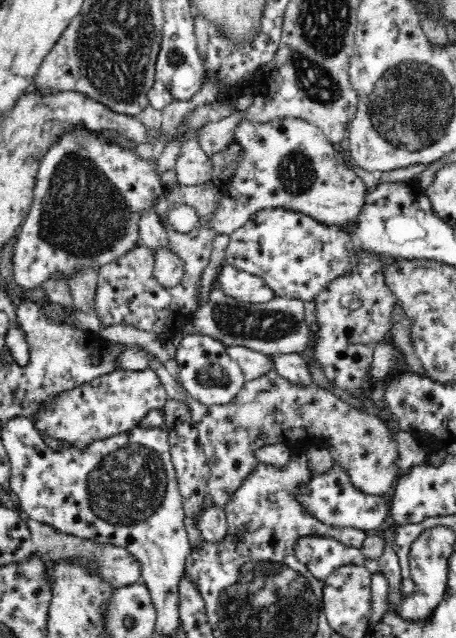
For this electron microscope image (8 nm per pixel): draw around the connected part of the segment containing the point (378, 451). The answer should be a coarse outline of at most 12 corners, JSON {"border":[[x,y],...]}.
{"border":[[276,369],[227,405],[190,399],[222,508],[255,448],[322,434],[368,494],[400,474],[377,415]]}

